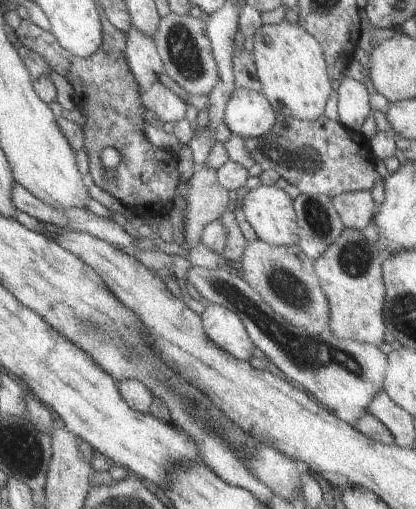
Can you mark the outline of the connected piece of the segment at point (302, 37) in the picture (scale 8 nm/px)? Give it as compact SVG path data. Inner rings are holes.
M282 19L273 24L262 24L252 36L252 61L255 74L260 82L260 92L268 100L277 114L288 116L300 121L312 121L322 114L325 102L331 94L330 78L326 71L320 44L307 34L297 23L289 23Z

